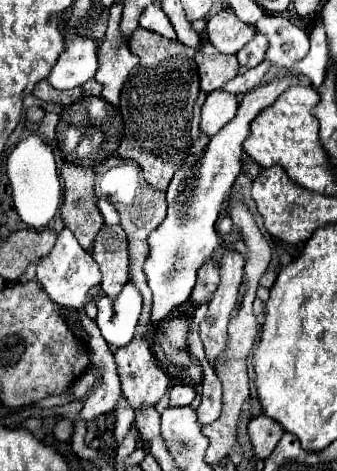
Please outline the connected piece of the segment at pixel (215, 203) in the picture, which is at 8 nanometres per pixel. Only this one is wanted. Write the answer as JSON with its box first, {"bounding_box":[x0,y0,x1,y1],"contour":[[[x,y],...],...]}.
{"bounding_box":[144,73,294,323],"contour":[[[290,73],[288,77],[252,89],[240,103],[236,117],[210,139],[202,159],[192,161],[194,165],[188,165],[186,161],[174,173],[172,183],[166,191],[168,217],[148,237],[150,255],[146,259],[144,273],[148,277],[148,287],[154,295],[150,313],[152,323],[162,321],[172,309],[176,309],[190,297],[190,291],[196,283],[196,269],[218,249],[220,241],[214,223],[222,211],[222,203],[228,199],[230,189],[242,169],[242,143],[250,135],[250,125],[256,119],[256,115],[270,107],[278,99],[278,95],[288,89],[292,77],[294,75]]]}

